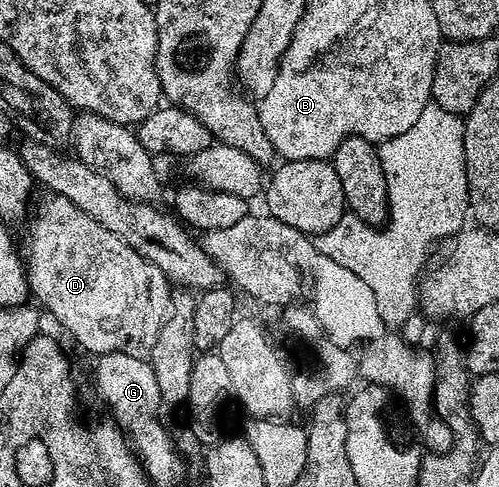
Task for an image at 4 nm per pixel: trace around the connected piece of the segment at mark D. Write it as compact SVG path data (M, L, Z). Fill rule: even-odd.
M57 195L47 198L47 201L39 203L38 210L36 205L29 218L26 253L24 249L26 279L30 282L31 294L35 298L38 296L37 304L43 310L46 308L93 355L123 353L149 358L152 343L156 343L156 335L166 317L172 292L170 282L160 267L148 263L144 255L132 251L124 239L112 235L112 231L96 223L92 215L84 215L76 203Z

